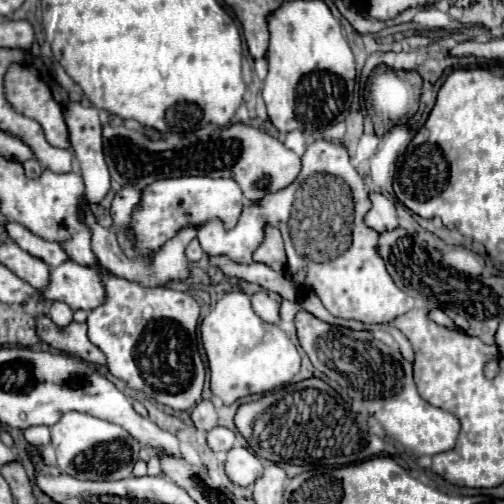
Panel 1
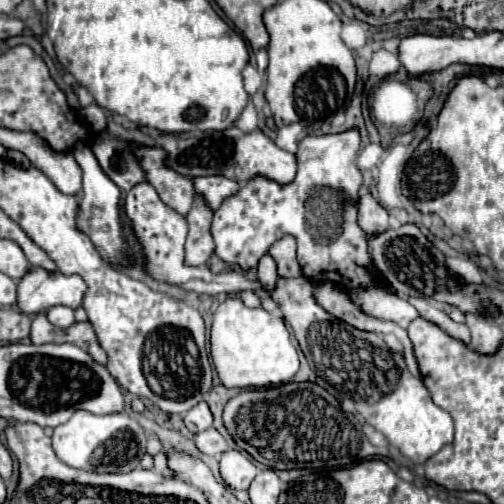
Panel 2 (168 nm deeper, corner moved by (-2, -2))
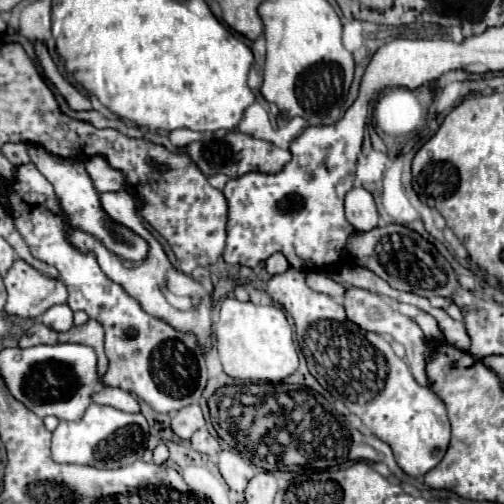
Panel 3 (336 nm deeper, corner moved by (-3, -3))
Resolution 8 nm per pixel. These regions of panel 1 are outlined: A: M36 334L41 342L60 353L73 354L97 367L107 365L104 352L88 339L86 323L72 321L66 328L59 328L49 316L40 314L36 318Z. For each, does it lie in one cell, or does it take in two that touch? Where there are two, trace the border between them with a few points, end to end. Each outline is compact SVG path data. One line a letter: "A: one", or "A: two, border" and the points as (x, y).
A: one

